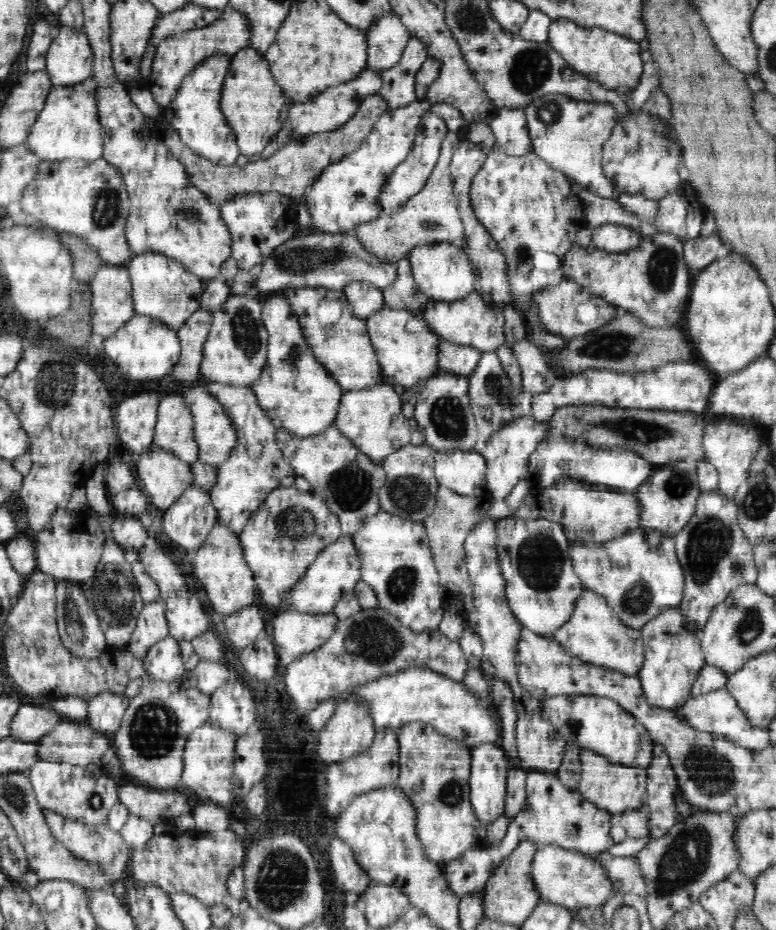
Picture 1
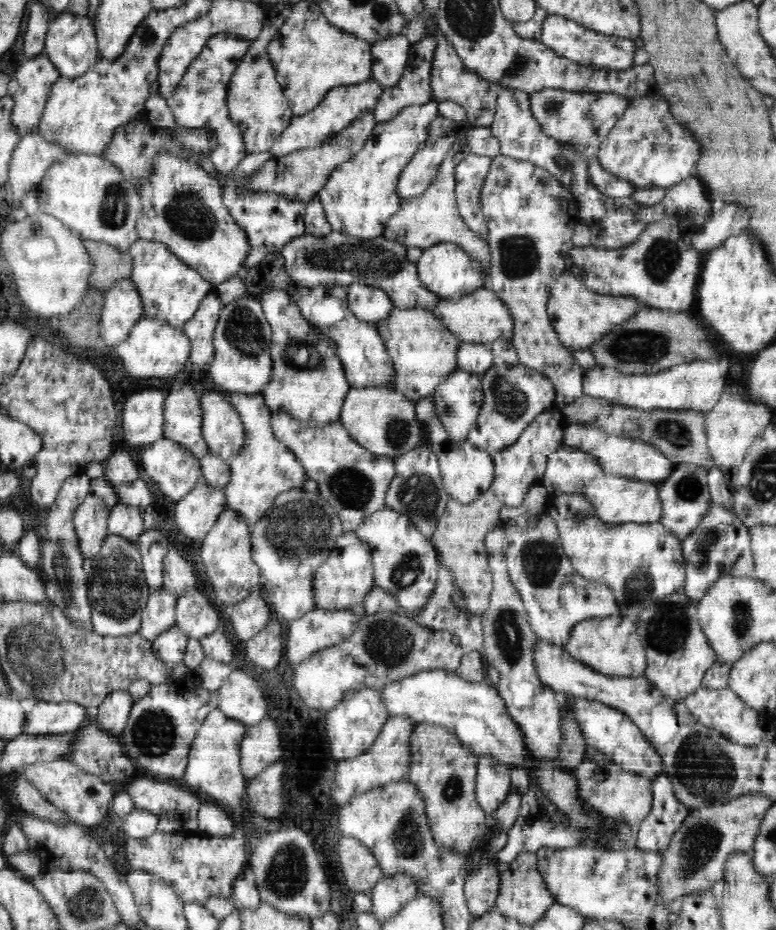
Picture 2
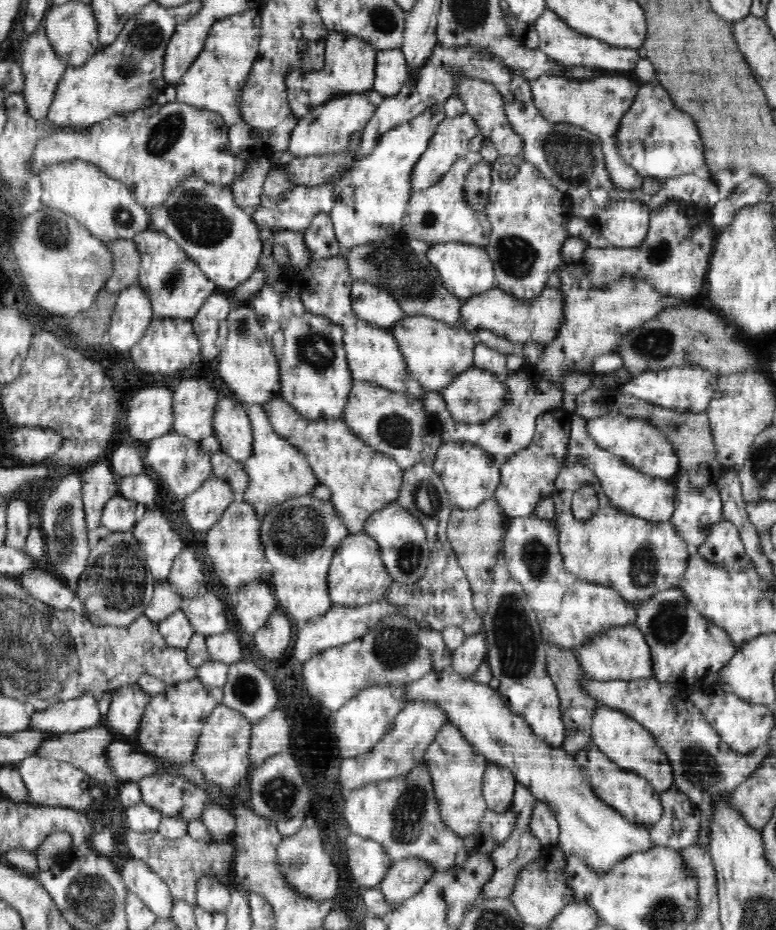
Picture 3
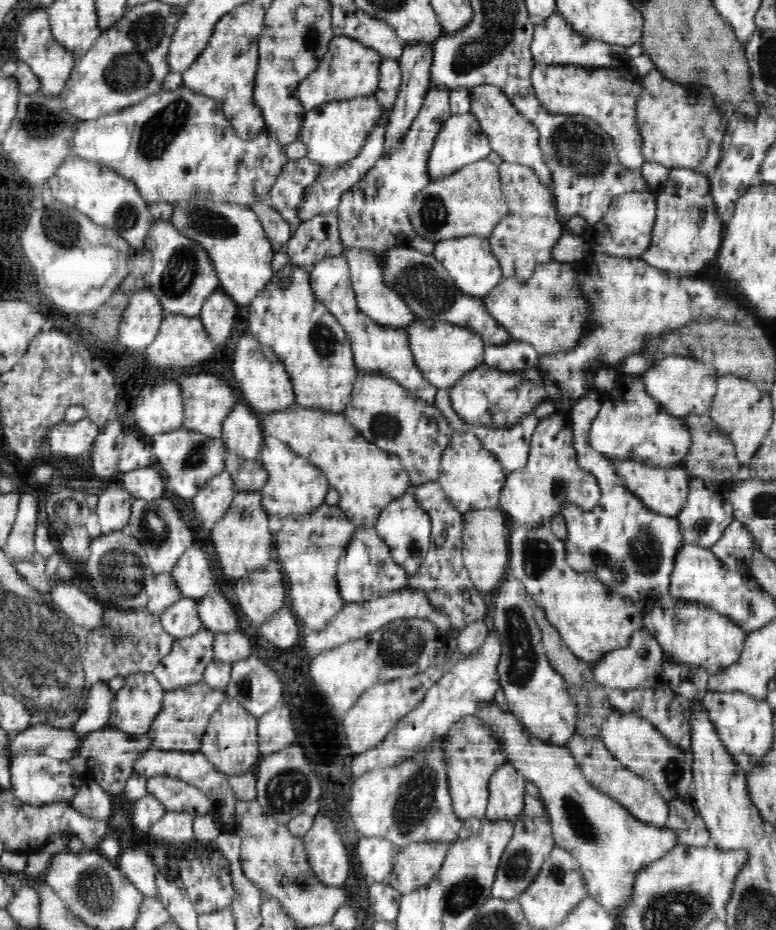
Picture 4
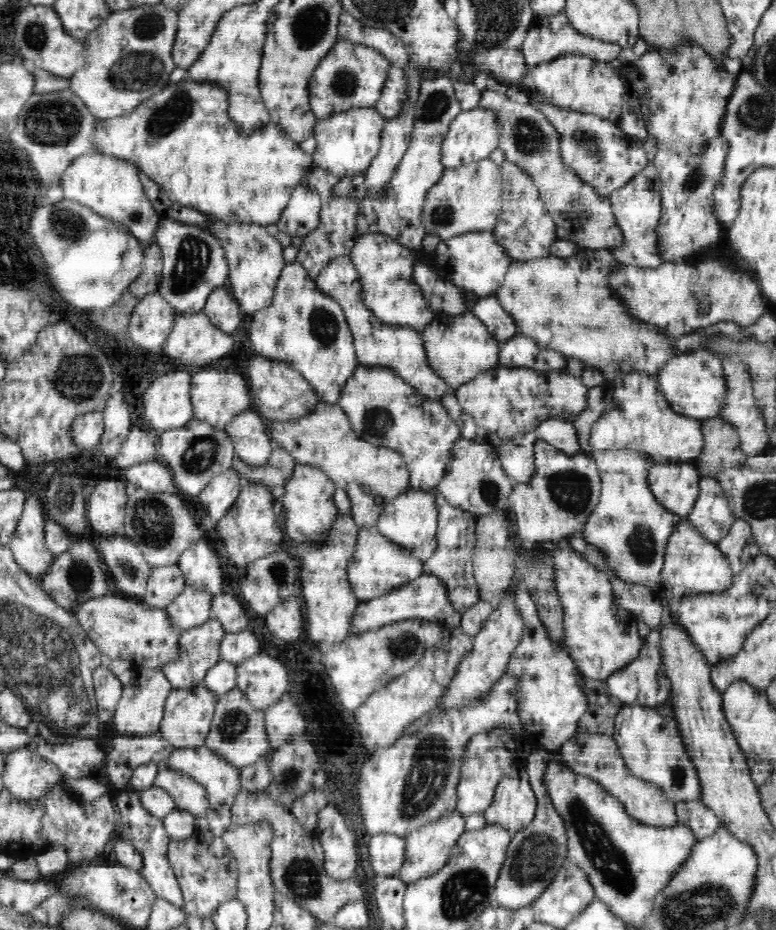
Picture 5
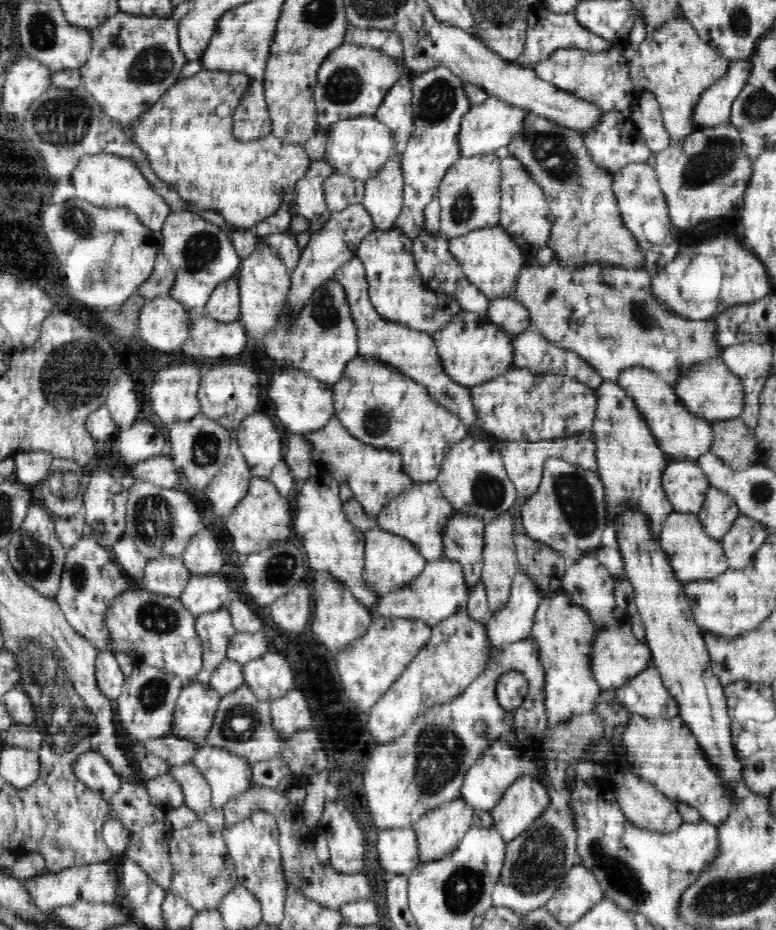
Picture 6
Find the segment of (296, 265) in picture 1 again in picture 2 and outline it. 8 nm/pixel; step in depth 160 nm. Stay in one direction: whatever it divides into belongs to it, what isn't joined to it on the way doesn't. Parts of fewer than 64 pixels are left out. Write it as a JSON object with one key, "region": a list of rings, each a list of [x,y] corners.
{"region":[[[332,230],[322,238],[309,234],[298,236],[286,243],[280,252],[285,258],[286,270],[288,270],[290,278],[294,282],[298,282],[298,285],[312,288],[324,285],[326,282],[338,282],[338,286],[347,287],[349,284],[358,283],[386,291],[392,299],[393,305],[399,309],[422,308],[433,312],[442,298],[423,286],[418,276],[417,261],[409,258],[407,250],[408,247],[403,244],[382,236],[373,236],[371,239],[355,239],[353,236]]]}

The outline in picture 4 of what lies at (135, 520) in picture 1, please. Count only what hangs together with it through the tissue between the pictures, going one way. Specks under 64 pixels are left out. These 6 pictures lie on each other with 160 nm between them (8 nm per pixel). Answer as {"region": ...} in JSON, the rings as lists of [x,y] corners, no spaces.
{"region":[[[117,482],[104,487],[98,494],[95,508],[101,534],[125,531],[133,516],[132,506],[132,495]]]}

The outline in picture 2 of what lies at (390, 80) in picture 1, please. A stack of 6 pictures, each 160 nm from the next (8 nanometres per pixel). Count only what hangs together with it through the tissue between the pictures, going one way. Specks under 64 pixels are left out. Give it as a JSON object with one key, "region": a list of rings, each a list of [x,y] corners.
{"region":[[[436,27],[433,28],[432,36],[422,39],[420,42],[411,45],[409,50],[409,59],[407,60],[406,69],[400,78],[400,82],[394,85],[394,88],[386,88],[383,90],[378,104],[373,110],[374,124],[384,123],[398,116],[404,108],[410,106],[418,106],[428,104],[434,101],[431,88],[431,72],[432,64],[434,64],[435,48],[437,47]]]}

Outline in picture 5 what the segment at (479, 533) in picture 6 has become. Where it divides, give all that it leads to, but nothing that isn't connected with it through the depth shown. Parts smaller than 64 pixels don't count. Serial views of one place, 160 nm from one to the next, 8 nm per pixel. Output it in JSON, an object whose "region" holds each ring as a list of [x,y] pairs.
{"region":[[[434,488],[435,506],[437,506],[439,517],[437,524],[437,550],[423,566],[423,573],[430,573],[446,585],[448,599],[458,613],[464,613],[472,604],[476,604],[480,598],[478,584],[474,577],[474,548],[475,522],[474,514],[463,511],[461,508],[452,506],[444,498],[440,491]]]}

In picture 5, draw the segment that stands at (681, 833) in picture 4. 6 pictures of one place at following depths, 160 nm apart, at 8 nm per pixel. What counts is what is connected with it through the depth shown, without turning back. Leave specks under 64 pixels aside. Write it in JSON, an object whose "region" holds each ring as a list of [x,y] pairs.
{"region":[[[689,800],[675,803],[679,823],[689,826],[698,841],[713,836],[722,823],[703,802]]]}

